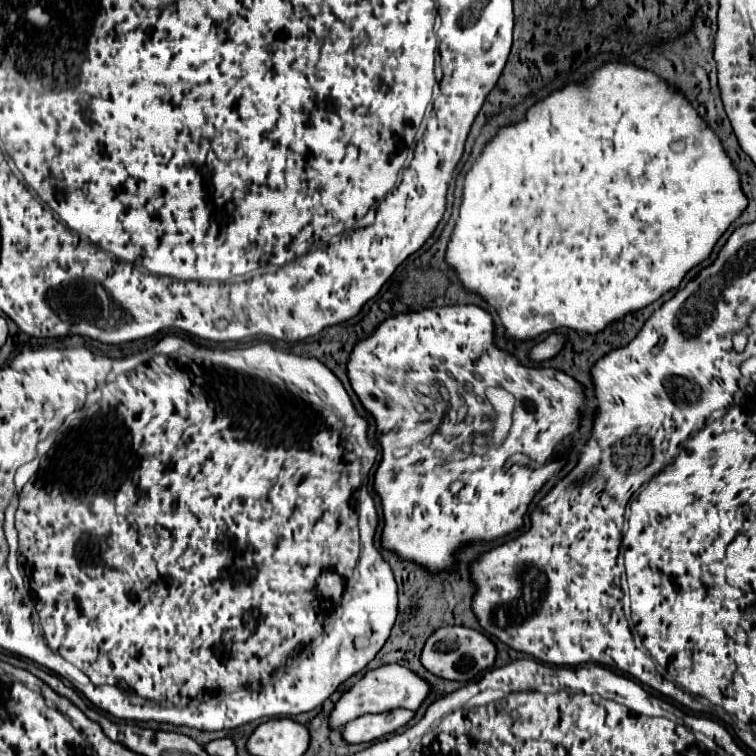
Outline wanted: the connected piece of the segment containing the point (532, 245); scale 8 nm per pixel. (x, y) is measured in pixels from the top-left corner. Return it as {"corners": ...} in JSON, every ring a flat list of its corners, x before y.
{"corners":[[606,64,584,84,568,84,560,92,552,92,544,102,538,102,526,112,524,122,502,128,486,144,480,160,466,174,460,216,448,242,446,260,456,270,464,288,478,292,486,302,502,310,502,324,508,338,528,340,558,328,570,328,578,334,596,334,612,320,620,320,624,314,652,304,670,288,678,288,684,274,708,258,718,238,740,216,746,204,748,200,742,194,736,168,716,134,700,120,686,98,648,70,630,64]]}

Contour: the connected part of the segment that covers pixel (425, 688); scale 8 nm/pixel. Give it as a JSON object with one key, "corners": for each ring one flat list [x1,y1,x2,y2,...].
{"corners":[[386,664,376,670,366,672,334,706,332,716,330,716,330,726,332,728,342,728,350,720,364,716,364,714,376,714,376,712,386,712,392,708,408,708,408,710,418,710,420,704,430,696,432,686,428,680,420,678,416,672,412,672,406,666,400,664]]}

